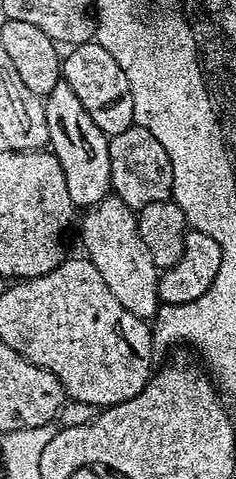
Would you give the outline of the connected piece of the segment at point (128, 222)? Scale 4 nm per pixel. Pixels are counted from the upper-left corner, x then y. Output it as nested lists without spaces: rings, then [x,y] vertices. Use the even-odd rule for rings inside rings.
[[[108,196],[96,203],[93,208],[87,209],[85,214],[86,216],[80,226],[80,236],[85,248],[83,251],[87,258],[100,272],[100,276],[103,277],[105,284],[111,289],[116,300],[119,300],[120,304],[128,309],[128,312],[132,312],[136,317],[145,320],[153,319],[158,313],[160,305],[158,290],[160,268],[155,264],[154,257],[148,252],[148,248],[144,246],[143,240],[140,239],[137,213],[130,210],[128,204],[124,204],[124,200]]]

